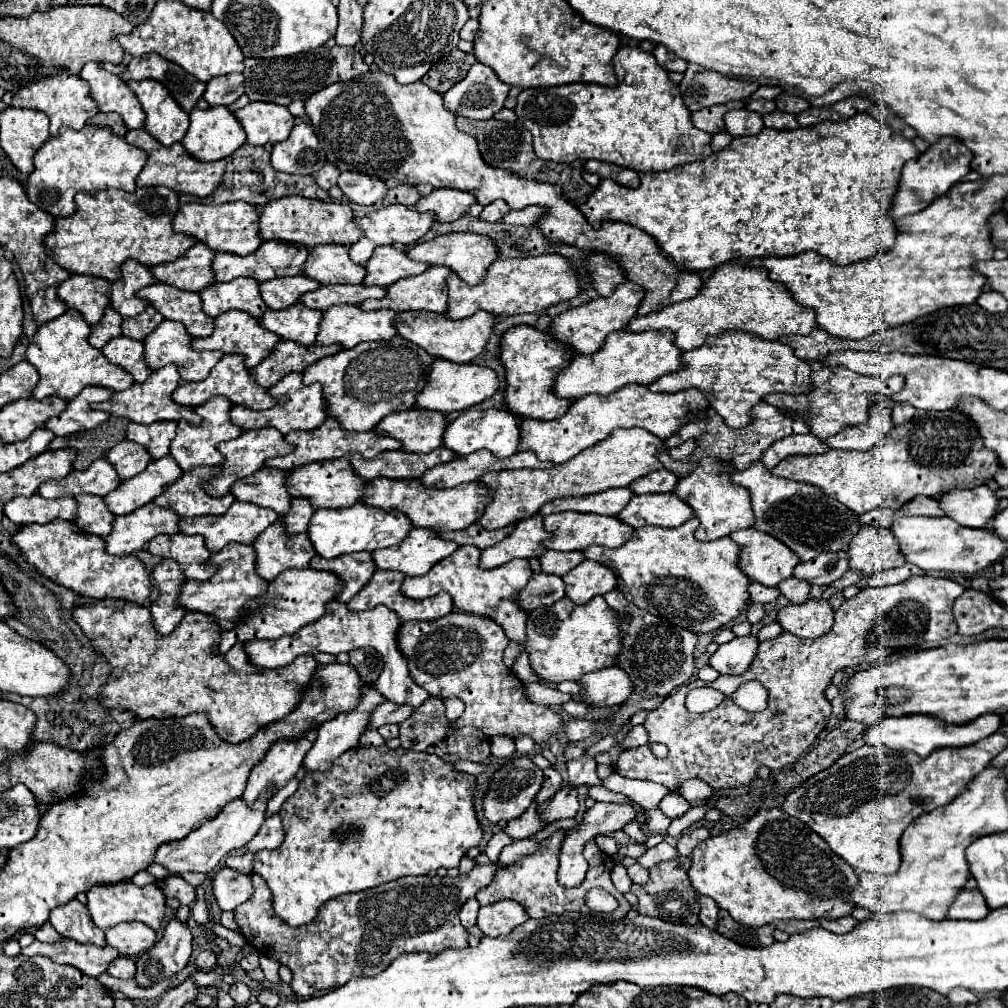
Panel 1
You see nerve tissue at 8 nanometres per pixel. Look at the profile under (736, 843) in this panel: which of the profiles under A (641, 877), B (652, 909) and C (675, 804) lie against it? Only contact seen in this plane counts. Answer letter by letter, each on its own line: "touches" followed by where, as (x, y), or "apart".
A: apart
B: touches (689, 877)
C: apart

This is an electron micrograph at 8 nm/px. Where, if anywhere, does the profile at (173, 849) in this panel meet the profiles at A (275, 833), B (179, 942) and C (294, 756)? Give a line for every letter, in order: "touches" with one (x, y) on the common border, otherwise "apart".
A: touches (250, 840)
B: apart
C: touches (257, 797)

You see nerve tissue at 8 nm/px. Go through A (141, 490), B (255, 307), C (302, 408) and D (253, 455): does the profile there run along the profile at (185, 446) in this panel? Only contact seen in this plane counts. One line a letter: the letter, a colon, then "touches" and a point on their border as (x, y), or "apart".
A: touches (176, 462)
B: apart
C: touches (232, 421)
D: touches (225, 441)

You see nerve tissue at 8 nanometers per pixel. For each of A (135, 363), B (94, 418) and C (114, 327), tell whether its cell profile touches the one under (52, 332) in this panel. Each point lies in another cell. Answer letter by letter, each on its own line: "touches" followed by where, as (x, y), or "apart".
A: touches (118, 365)
B: touches (93, 385)
C: touches (89, 343)

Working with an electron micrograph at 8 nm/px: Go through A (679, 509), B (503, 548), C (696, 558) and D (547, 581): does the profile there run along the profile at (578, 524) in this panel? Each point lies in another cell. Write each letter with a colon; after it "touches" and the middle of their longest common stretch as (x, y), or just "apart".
A: touches (625, 522)
B: touches (547, 532)
C: touches (611, 547)
D: apart

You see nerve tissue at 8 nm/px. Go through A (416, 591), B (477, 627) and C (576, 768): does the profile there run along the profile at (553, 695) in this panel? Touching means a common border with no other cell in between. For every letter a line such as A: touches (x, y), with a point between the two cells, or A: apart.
A: touches (532, 682)
B: touches (533, 701)
C: apart

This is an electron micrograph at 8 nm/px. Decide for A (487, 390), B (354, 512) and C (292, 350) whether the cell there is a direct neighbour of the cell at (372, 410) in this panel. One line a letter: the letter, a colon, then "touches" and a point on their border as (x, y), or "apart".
A: touches (426, 382)
B: apart
C: touches (322, 358)

